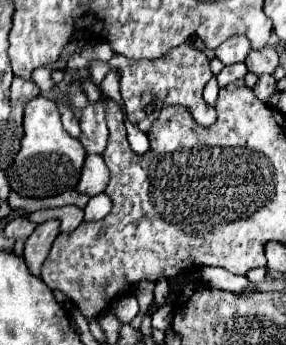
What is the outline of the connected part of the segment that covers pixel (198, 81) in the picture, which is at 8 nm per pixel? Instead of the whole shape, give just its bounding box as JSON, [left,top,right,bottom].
[87,40,217,126]

